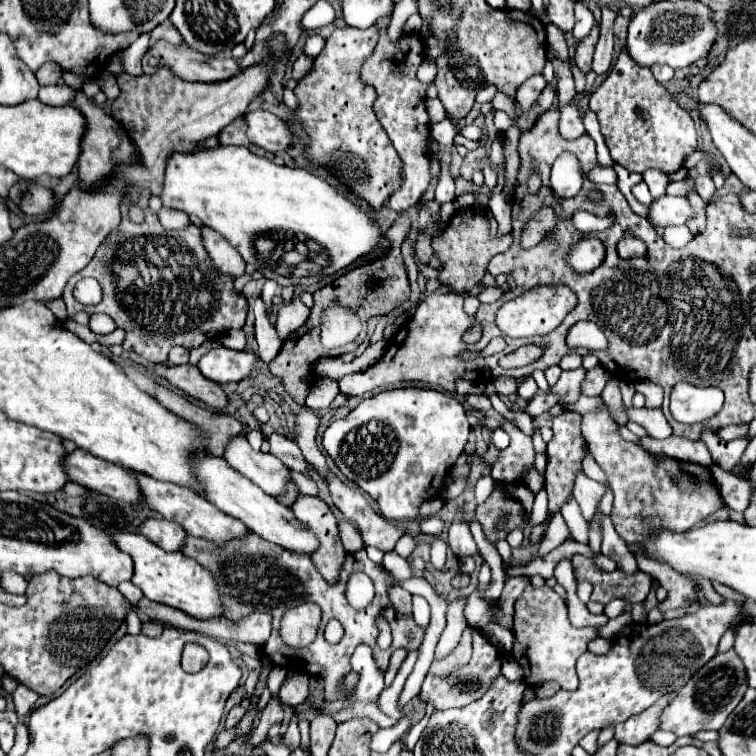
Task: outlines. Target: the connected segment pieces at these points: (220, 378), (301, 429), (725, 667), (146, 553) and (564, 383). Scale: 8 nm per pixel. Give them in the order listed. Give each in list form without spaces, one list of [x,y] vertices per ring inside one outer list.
[[[217,347],[205,353],[197,363],[197,367],[207,379],[225,385],[231,381],[239,383],[241,379],[249,377],[255,363],[257,357],[253,351],[233,351],[227,347]]]
[[[303,409],[295,413],[295,441],[299,449],[303,451],[305,459],[309,459],[309,463],[315,465],[317,471],[323,473],[329,467],[323,453],[315,445],[315,435],[317,435],[319,425],[321,425],[321,415],[313,413],[311,409]]]
[[[731,649],[727,653],[715,655],[681,691],[677,691],[675,701],[663,711],[661,715],[661,729],[663,731],[673,731],[675,735],[695,735],[699,731],[709,731],[709,729],[721,729],[725,719],[733,713],[737,703],[743,699],[747,691],[747,677],[745,677],[745,667],[737,653]]]
[[[119,533],[119,535],[113,535],[113,539],[121,551],[131,555],[135,563],[135,573],[131,581],[143,591],[143,595],[149,601],[179,609],[187,613],[189,617],[201,619],[201,621],[223,617],[223,603],[217,591],[217,581],[213,573],[201,567],[195,559],[185,557],[183,553],[167,553],[137,533]]]
[[[573,369],[573,371],[563,371],[557,385],[553,385],[553,393],[559,393],[563,397],[561,403],[573,403],[581,395],[581,381],[585,379],[585,369]]]

